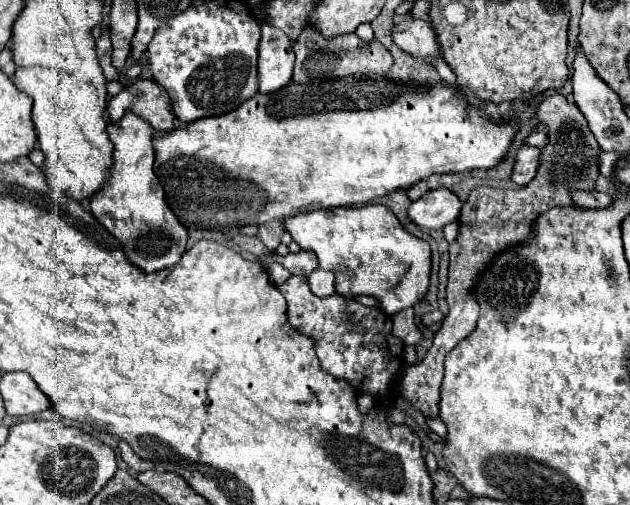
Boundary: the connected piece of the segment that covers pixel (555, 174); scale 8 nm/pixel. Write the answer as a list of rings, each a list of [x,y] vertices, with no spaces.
[[[554,94],[538,106],[538,118],[542,126],[548,128],[550,142],[546,148],[542,148],[542,160],[536,178],[518,192],[478,186],[470,192],[468,200],[462,206],[460,232],[456,242],[450,244],[450,270],[448,270],[448,288],[446,288],[450,312],[444,318],[442,328],[436,332],[434,342],[426,352],[426,358],[406,368],[400,386],[402,396],[406,396],[406,400],[412,402],[424,416],[438,414],[440,384],[444,376],[444,356],[476,326],[480,308],[478,302],[470,296],[482,270],[492,262],[492,258],[498,252],[526,240],[532,232],[532,222],[536,220],[538,214],[554,206],[572,204],[568,190],[594,190],[594,182],[598,176],[598,154],[602,150],[578,106],[570,104],[564,96]]]

